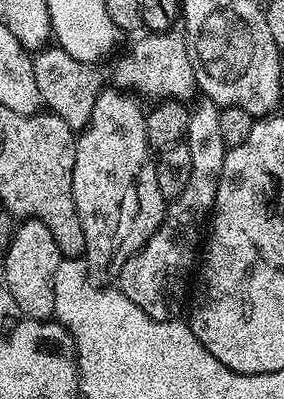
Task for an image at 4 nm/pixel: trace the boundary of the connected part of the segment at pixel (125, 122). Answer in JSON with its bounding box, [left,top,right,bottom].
[72,88,168,276]

